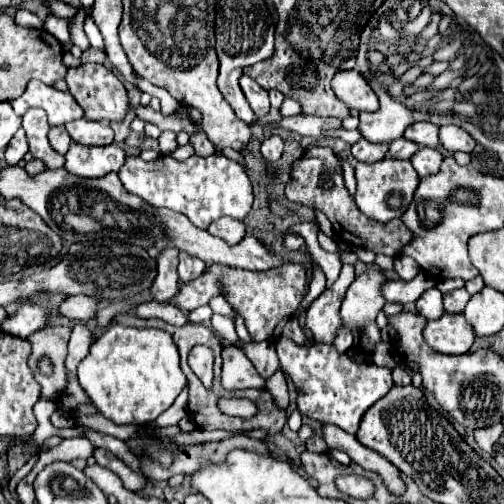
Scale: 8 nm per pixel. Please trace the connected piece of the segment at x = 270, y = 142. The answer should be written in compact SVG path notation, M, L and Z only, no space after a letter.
M270 136L270 138L266 138L266 140L262 142L260 152L262 152L262 156L264 156L268 162L276 162L276 160L280 160L280 156L282 156L282 146L284 146L284 142L282 142L280 136Z

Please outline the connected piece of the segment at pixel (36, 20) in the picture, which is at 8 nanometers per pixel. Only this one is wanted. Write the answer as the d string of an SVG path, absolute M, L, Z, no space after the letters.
M26 9L18 10L14 16L14 19L15 22L21 26L25 26L28 28L36 28L36 29L43 28L42 19L39 18L36 14Z

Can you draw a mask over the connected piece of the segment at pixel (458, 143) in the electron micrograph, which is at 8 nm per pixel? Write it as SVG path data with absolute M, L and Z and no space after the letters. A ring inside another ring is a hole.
M440 126L440 142L442 146L448 150L448 152L456 152L456 150L462 150L462 152L472 152L476 142L470 138L470 134L466 130L462 130L460 126Z

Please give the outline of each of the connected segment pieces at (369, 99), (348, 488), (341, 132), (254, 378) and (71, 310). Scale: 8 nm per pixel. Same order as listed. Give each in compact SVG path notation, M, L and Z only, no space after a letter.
M344 70L338 72L332 80L334 94L352 110L358 112L376 112L378 110L378 96L370 88L370 84L362 78L358 70Z
M354 474L338 478L336 486L342 492L346 492L348 496L352 496L352 498L368 498L368 496L372 496L372 490L374 490L374 486L372 486L372 482L368 478L354 476Z
M338 128L338 130L328 130L328 136L330 138L340 138L348 144L354 144L360 140L360 132L358 130L344 130L344 128Z
M224 346L222 350L222 386L226 390L238 388L262 388L264 378L256 372L248 356L236 346Z
M70 296L62 302L60 306L60 314L64 314L66 318L70 320L78 320L78 322L88 322L90 318L96 316L96 310L98 310L98 302L100 298L96 296Z

